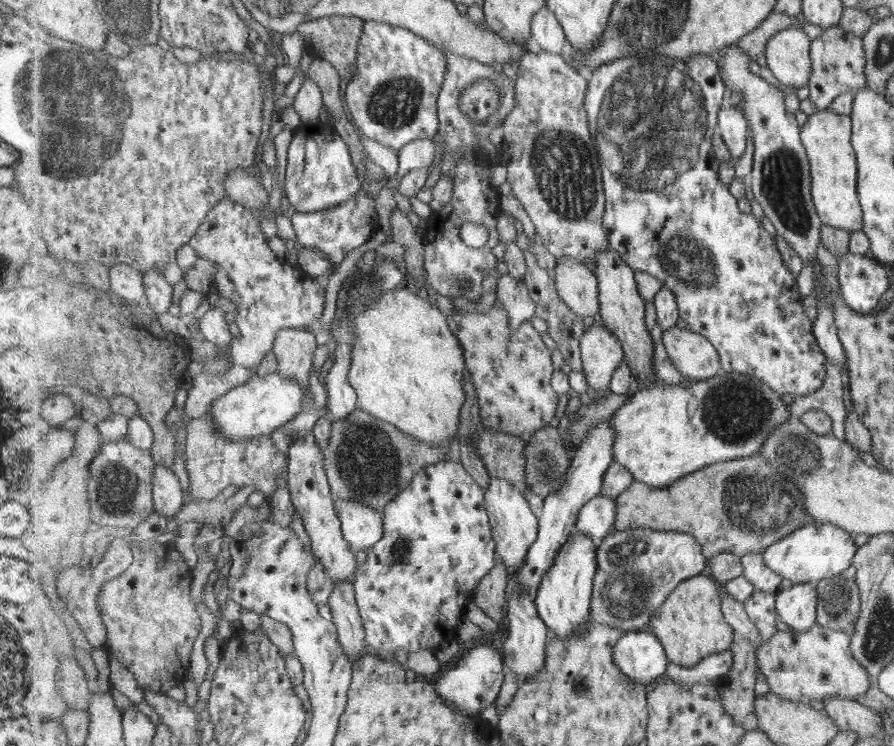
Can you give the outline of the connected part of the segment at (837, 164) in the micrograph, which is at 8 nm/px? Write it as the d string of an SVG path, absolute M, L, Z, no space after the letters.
M829 108L817 110L802 126L803 144L811 158L812 195L821 224L831 225L854 233L863 230L864 212L858 194L858 155L852 142L854 123L851 116L834 113Z

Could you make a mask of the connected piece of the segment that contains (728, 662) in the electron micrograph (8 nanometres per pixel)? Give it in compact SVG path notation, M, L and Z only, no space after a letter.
M725 650L721 653L713 654L703 658L695 666L681 666L678 663L670 662L665 680L687 684L711 683L711 681L721 681L727 672L731 672L735 664L735 652Z

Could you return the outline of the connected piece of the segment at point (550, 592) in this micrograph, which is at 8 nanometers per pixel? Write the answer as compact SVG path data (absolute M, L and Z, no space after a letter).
M573 532L559 556L555 557L555 565L547 576L543 576L541 587L535 593L539 616L547 623L550 632L557 634L559 639L571 639L594 620L591 617L591 599L598 572L598 548L593 537Z

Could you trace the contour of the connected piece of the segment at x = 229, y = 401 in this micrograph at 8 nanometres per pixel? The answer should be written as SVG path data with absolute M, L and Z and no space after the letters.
M275 371L265 377L253 376L245 384L231 389L213 402L211 410L217 427L227 437L227 441L249 440L261 435L270 435L280 426L294 421L306 410L307 392L295 377L287 377Z

